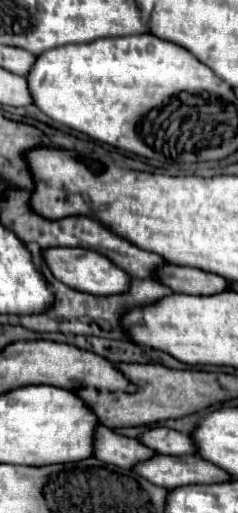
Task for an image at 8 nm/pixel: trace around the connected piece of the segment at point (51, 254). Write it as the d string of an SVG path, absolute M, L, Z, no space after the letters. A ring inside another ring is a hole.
M46 248L42 250L42 258L52 270L54 278L64 282L66 286L88 292L94 296L108 296L108 294L122 294L130 286L130 276L114 266L106 256L94 252L94 250L82 250L82 248Z

